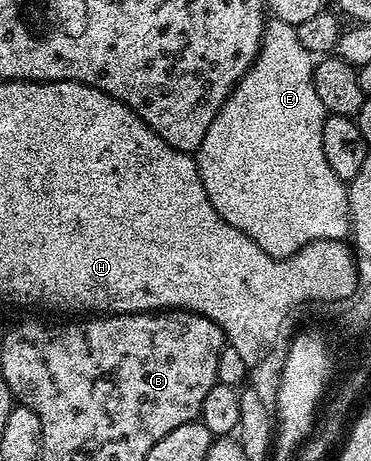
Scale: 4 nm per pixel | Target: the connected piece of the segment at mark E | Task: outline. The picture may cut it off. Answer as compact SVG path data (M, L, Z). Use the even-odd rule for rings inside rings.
M271 17L263 26L263 46L255 61L251 64L251 70L235 84L235 90L227 97L227 102L221 107L219 114L209 123L209 131L205 131L205 139L201 139L201 147L197 150L199 174L201 183L205 187L205 195L209 195L209 203L237 231L249 235L261 251L265 251L270 257L292 257L302 245L310 241L342 241L351 233L351 212L347 202L348 186L337 175L333 175L333 167L329 167L329 159L325 159L325 147L321 147L321 131L328 119L327 108L317 96L313 75L315 74L316 58L305 47L301 47L301 41L297 39L297 31L294 25L282 22L281 19Z

